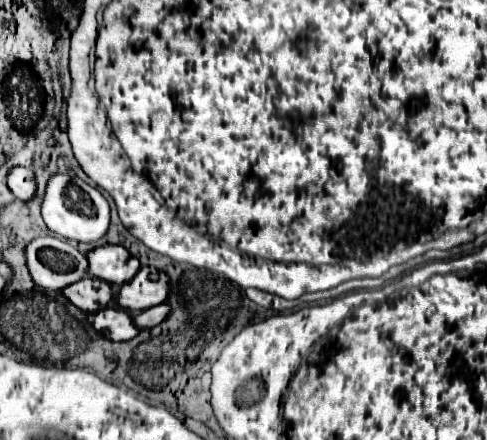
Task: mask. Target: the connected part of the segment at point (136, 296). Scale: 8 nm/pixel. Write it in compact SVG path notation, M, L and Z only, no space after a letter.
M143 266L131 282L119 288L115 302L125 310L143 312L167 300L169 284L171 280L163 270L157 270L155 266Z

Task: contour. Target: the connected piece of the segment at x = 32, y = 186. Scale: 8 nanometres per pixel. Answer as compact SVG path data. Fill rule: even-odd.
M13 168L7 176L9 190L23 202L29 202L37 192L37 182L31 170L27 168Z

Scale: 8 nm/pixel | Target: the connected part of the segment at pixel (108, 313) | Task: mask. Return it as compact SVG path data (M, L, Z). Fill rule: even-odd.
M115 306L99 310L97 314L91 314L89 320L99 334L115 342L131 340L135 338L135 334L139 334L139 328L135 326L135 322L131 322L131 314Z

